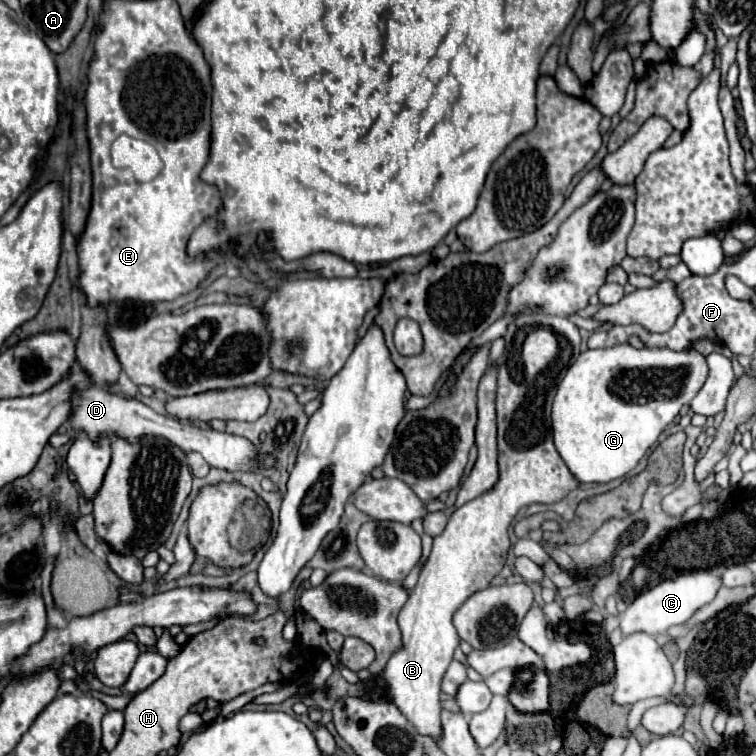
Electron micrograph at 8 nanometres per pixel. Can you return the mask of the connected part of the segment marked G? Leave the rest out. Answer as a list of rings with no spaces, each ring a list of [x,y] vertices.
[[[623,344],[615,348],[587,350],[567,370],[553,400],[551,428],[555,448],[579,482],[599,484],[617,480],[637,466],[637,462],[645,456],[645,452],[659,438],[665,426],[675,420],[681,406],[693,400],[705,378],[707,362],[705,356],[699,354],[695,348],[683,352],[675,352],[669,348],[637,350],[629,344]]]

